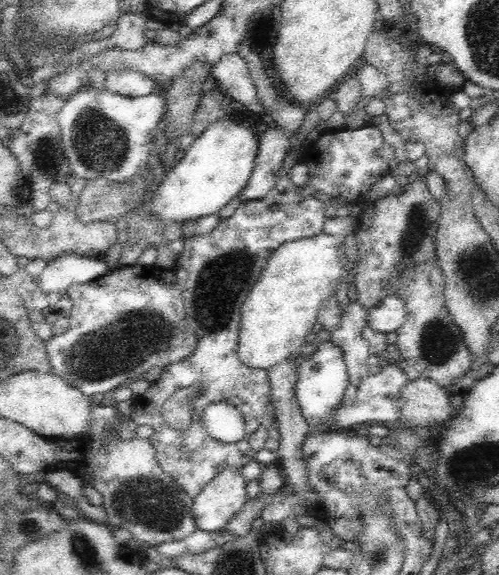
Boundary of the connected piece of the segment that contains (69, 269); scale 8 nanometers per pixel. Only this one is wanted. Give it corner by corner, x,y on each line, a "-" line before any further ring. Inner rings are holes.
64,253
47,262
37,279
43,292
63,295
71,284
85,284
107,271
106,263
101,258

